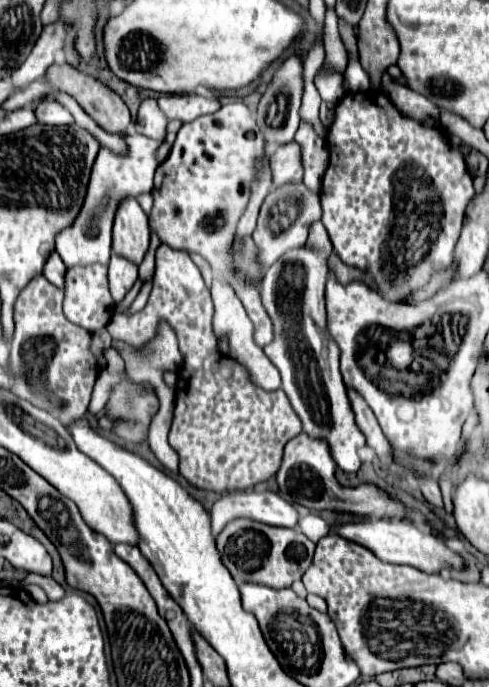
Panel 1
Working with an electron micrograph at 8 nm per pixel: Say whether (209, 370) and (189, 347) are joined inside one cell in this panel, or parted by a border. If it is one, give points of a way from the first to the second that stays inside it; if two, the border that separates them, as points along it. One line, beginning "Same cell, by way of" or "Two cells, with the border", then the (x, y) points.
Same cell, by way of (210, 357)

